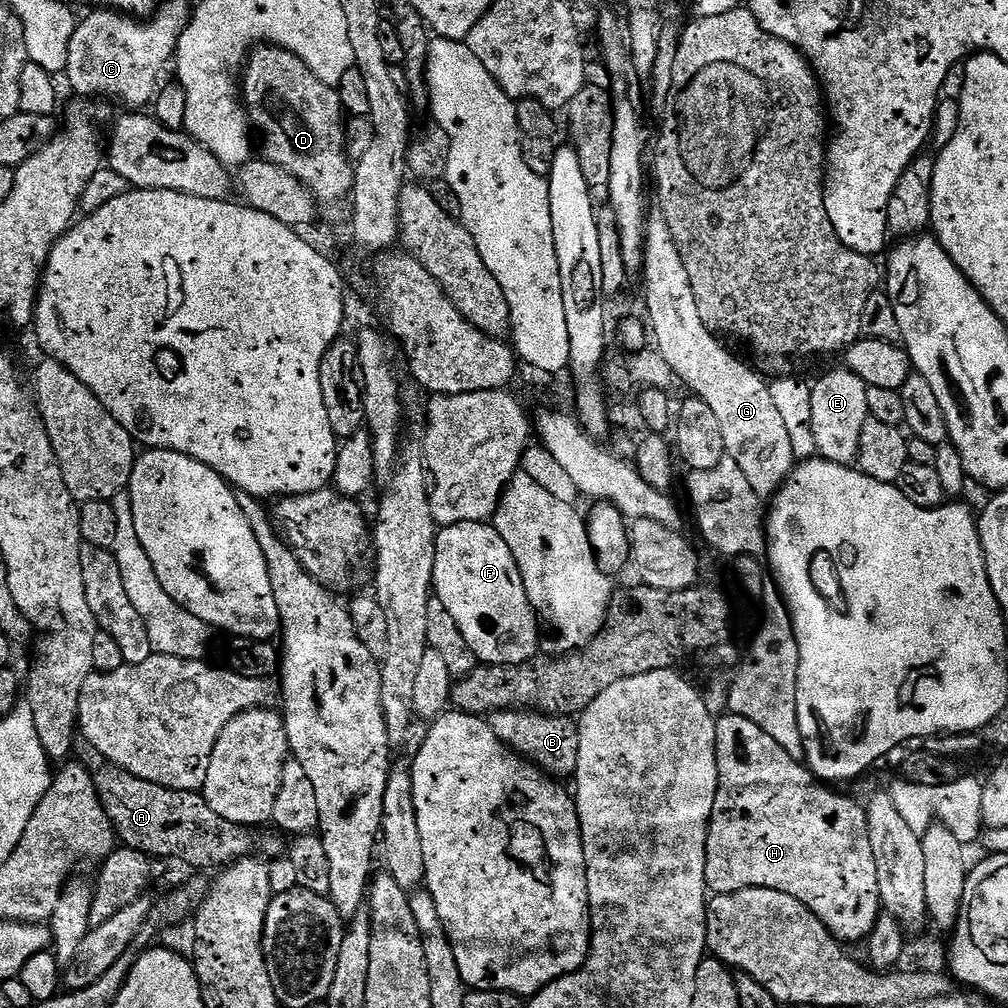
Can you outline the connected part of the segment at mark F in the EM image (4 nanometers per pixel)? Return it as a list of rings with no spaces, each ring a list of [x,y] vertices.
[[[462,522],[437,531],[432,586],[435,599],[450,610],[458,630],[462,630],[462,638],[466,638],[481,665],[514,666],[537,655],[538,613],[528,600],[510,546],[506,546],[502,534],[491,523]]]

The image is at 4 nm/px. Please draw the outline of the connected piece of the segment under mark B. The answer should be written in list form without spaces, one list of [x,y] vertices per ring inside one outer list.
[[[513,710],[491,713],[494,734],[517,756],[536,765],[553,778],[575,777],[578,766],[580,730],[575,719],[566,716],[545,716],[542,712]]]

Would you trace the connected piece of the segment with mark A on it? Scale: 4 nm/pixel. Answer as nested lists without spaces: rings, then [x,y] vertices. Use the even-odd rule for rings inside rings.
[[[83,736],[77,737],[73,744],[73,757],[86,766],[94,782],[94,790],[102,802],[102,810],[106,810],[112,829],[123,847],[144,852],[150,858],[165,856],[168,860],[181,860],[192,868],[215,870],[223,870],[237,860],[249,859],[259,844],[259,855],[265,861],[273,862],[285,855],[286,840],[279,831],[271,830],[259,836],[255,827],[226,822],[226,818],[218,818],[218,814],[210,810],[200,792],[175,792],[154,782],[146,782],[111,764]]]

